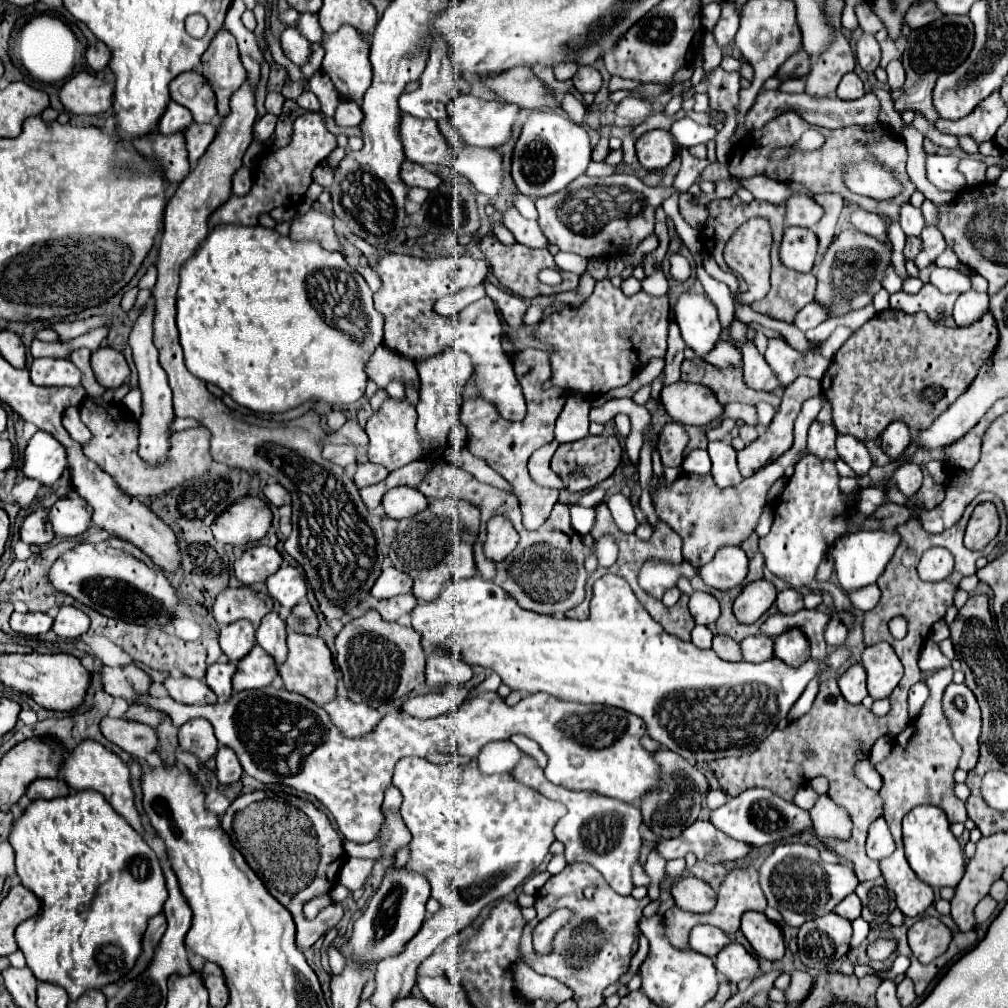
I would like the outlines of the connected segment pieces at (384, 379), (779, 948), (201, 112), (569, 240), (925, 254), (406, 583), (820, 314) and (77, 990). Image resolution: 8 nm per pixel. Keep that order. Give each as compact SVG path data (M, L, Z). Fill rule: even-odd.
M380 344L374 354L368 360L366 366L366 376L378 384L378 388L386 388L386 384L392 378L400 378L402 382L416 382L418 384L418 372L412 360L396 354L394 350L390 350L388 346Z
M746 912L740 928L760 958L780 960L786 952L780 926L770 922L762 912Z
M190 70L190 72L182 72L178 78L174 78L170 82L170 98L182 106L186 106L192 116L194 116L194 122L214 122L218 110L216 110L216 96L210 88L210 84L206 82L206 78L196 72L196 70ZM182 84L192 84L196 88L194 96L184 96L180 92Z
M616 172L606 178L580 176L562 192L536 200L538 224L546 240L560 250L586 258L618 256L622 250L634 250L654 232L656 208L674 194L674 188L646 186L636 174Z
M926 226L924 232L922 232L922 250L913 262L920 270L924 269L934 262L934 258L944 248L946 248L946 242L944 242L942 234L934 226Z
M384 566L380 578L376 580L372 588L374 598L392 598L398 594L406 594L412 590L412 580L406 576L406 572L396 570L394 566Z
M812 302L808 306L804 306L798 314L796 314L796 320L794 320L794 326L798 326L802 332L810 330L810 328L816 328L820 322L824 322L826 318L830 318L830 312L826 312L826 308L822 308L822 304L818 302Z
M84 790L84 792L76 792L76 794L70 794L70 796L64 796L64 798L58 798L58 800L34 800L26 812L14 822L12 826L12 832L10 832L10 844L16 852L16 872L20 876L20 882L32 890L42 908L40 912L30 918L30 920L24 920L18 928L16 928L16 942L18 942L18 948L24 952L26 956L26 964L28 968L32 970L32 974L36 976L36 980L42 980L42 982L52 982L52 984L58 984L62 986L70 1000L78 1000L82 994L86 994L88 990L100 990L104 988L106 984L114 984L118 982L122 976L126 976L132 968L134 968L134 962L138 960L138 956L142 954L142 936L146 932L146 924L152 916L160 914L162 912L162 906L168 898L168 892L166 892L166 884L164 884L164 874L160 870L160 862L158 862L158 856L154 854L154 850L142 840L142 836L122 818L118 816L118 812L114 812L108 804L106 804L106 798L102 798L102 794L94 792L94 790Z

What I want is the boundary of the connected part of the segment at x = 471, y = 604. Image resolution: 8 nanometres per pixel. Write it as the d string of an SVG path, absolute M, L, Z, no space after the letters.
M480 574L468 578L468 580L450 580L446 584L446 588L442 590L442 594L428 604L418 604L412 612L412 626L422 634L422 640L428 640L434 648L440 646L448 646L452 652L456 652L458 658L462 658L464 662L478 664L482 668L492 668L506 686L510 686L512 690L518 690L522 694L536 694L536 692L546 692L552 694L556 698L562 700L572 700L572 702L580 702L580 704L608 704L608 706L616 706L622 708L626 712L632 712L636 716L640 716L648 728L650 738L654 738L656 742L660 742L662 746L666 746L668 750L674 750L678 754L682 754L684 760L688 762L700 762L700 764L708 764L714 758L722 758L722 756L742 756L742 754L750 754L756 750L756 746L776 728L776 724L786 718L788 710L792 708L792 704L800 698L800 694L804 692L806 684L818 676L820 672L820 664L810 658L808 662L804 662L800 668L792 668L788 664L784 664L778 658L770 658L766 662L760 664L750 664L750 662L724 662L720 660L712 650L700 650L696 648L692 642L684 642L668 632L662 630L662 626L658 622L654 622L650 618L650 614L642 608L642 604L636 600L634 592L628 588L626 580L622 580L620 576L614 574L604 574L600 580L596 580L594 584L594 596L590 602L590 616L586 620L568 620L568 618L554 618L554 616L544 616L544 614L536 614L536 612L528 612L522 610L516 600L506 594L500 586L496 586L490 580L482 580Z

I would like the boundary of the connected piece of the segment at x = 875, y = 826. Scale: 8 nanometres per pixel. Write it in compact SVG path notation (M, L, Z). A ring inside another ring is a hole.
M878 818L876 822L872 822L872 826L868 830L868 840L866 840L868 858L880 860L884 856L890 856L894 852L894 848L896 848L896 844L894 844L894 838L890 834L886 820Z

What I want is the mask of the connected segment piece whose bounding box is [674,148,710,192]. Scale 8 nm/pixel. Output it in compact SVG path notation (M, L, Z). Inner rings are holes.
M682 148L682 166L680 166L680 172L674 180L674 188L678 192L686 192L700 178L700 172L706 166L710 166L710 160L698 160L698 158L690 156L686 148Z

